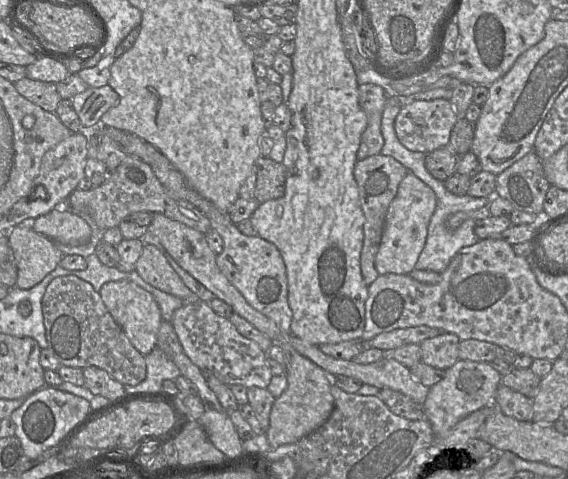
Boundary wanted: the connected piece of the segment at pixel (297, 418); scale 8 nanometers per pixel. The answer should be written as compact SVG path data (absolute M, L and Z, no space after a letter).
M289 343L273 344L278 345L284 354L287 388L275 399L271 408L269 428L266 431L266 436L271 445L271 449L286 444L296 443L313 433L327 421L334 409L334 398L330 392L331 377L311 360L298 353Z

